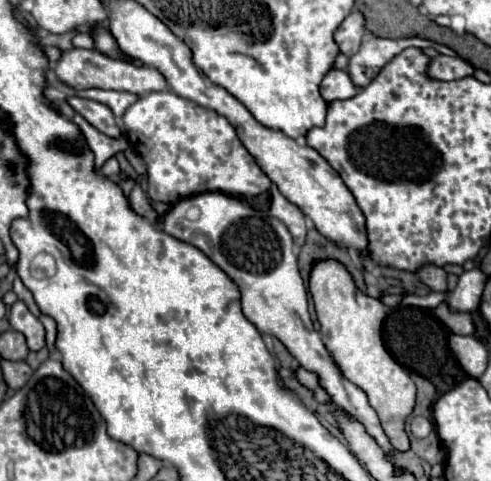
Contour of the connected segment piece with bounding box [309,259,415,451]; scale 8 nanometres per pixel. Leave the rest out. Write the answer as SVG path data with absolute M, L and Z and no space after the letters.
M337 259L313 261L309 273L309 291L315 303L317 319L321 323L321 337L341 373L361 387L371 407L379 413L381 425L397 451L409 449L403 421L415 405L415 383L409 379L405 369L385 351L381 341L381 323L387 313L387 305L375 297L365 295L353 281L347 267Z

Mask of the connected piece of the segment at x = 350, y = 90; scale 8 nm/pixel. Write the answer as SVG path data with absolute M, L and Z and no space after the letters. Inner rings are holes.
M331 69L321 81L321 95L327 103L335 99L351 99L355 93L357 93L357 87L349 79L349 75L345 75L345 71Z

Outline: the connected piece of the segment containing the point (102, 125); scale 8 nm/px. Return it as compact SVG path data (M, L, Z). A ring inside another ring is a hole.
M69 97L69 103L93 127L97 127L99 131L105 131L105 135L113 135L113 139L121 139L123 131L117 125L117 119L109 107L105 107L99 101L91 101L91 99L83 99L83 97Z

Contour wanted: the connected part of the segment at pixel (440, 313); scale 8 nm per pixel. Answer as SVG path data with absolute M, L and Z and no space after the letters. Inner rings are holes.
M441 303L441 305L435 309L435 315L437 315L449 329L453 329L453 333L457 333L457 335L473 335L473 333L475 333L471 313L467 313L467 311L451 311L447 303Z

